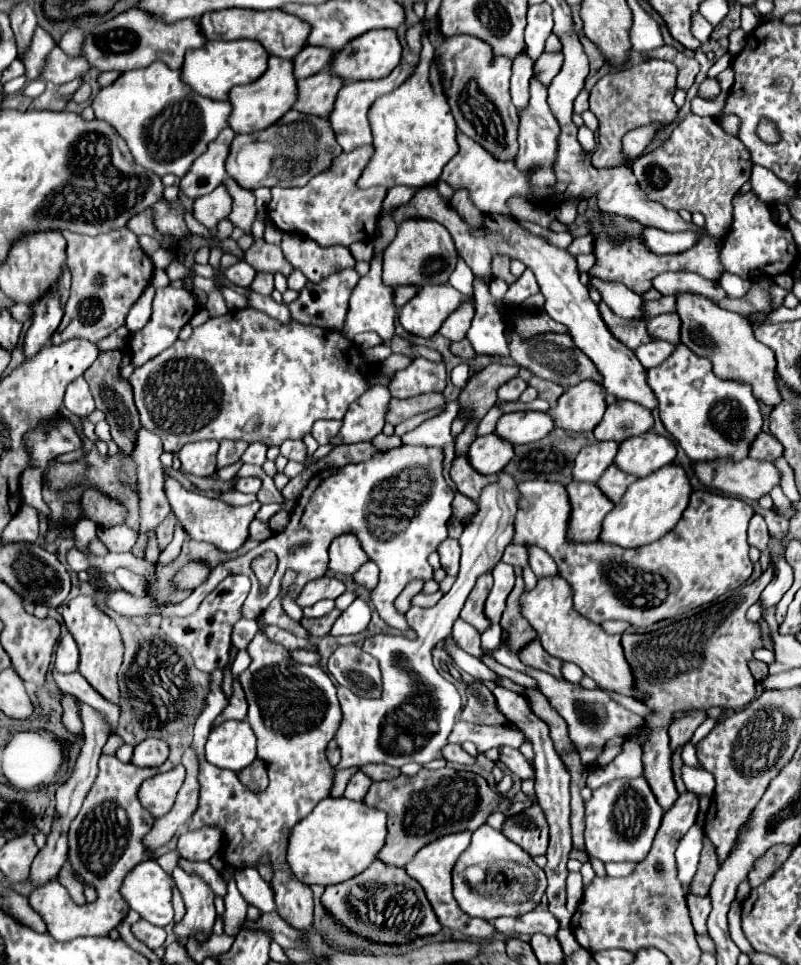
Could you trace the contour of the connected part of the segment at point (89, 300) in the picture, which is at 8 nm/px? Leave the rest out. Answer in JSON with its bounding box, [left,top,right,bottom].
[51,226,153,344]

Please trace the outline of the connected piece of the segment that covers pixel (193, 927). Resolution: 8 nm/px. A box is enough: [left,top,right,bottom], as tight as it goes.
[173,866,215,940]

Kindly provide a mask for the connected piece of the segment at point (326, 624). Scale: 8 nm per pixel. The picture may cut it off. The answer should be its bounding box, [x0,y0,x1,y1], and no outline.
[301,608,341,638]

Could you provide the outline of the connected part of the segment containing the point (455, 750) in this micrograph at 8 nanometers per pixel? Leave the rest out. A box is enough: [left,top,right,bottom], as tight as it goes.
[443,744,473,764]

